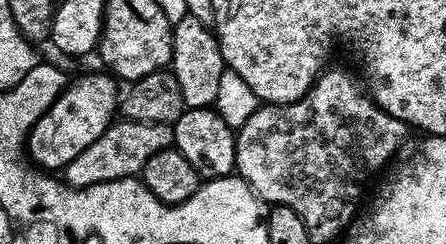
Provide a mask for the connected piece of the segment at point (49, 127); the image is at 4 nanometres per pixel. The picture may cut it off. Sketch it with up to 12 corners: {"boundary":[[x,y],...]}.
{"boundary":[[112,74],[72,80],[29,130],[27,155],[60,172],[119,111]]}

